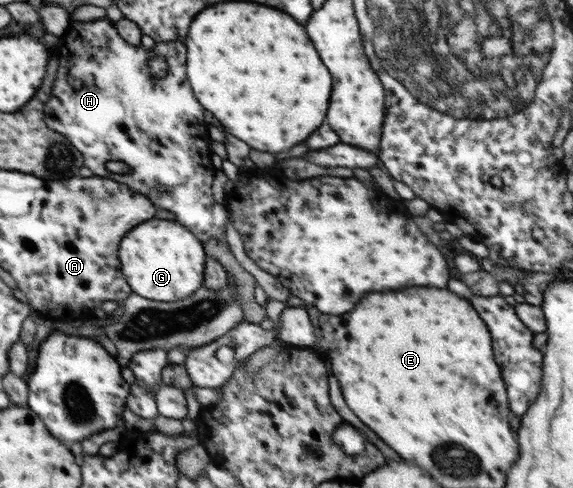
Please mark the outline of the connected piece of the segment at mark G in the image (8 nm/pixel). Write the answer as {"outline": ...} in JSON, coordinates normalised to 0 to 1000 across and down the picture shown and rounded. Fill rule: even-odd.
{"outline":[[[258,451],[230,467],[209,492],[209,555],[227,584],[229,600],[276,619],[309,619],[344,598],[356,582],[361,523],[339,477],[300,451]]]}

